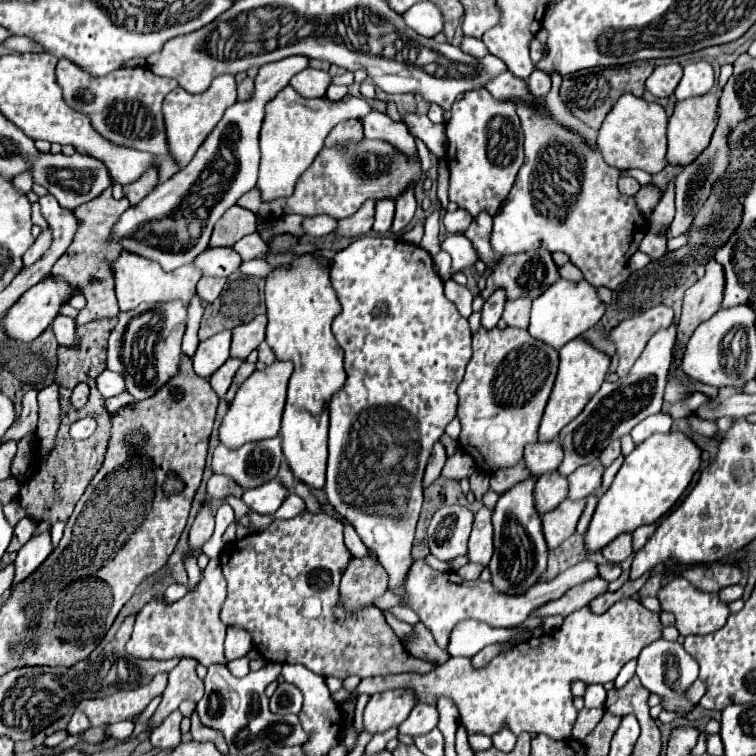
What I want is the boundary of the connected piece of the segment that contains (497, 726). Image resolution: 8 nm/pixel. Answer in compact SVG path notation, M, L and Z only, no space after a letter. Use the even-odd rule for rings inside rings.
M625 598L615 602L613 608L609 608L605 614L591 614L591 610L585 606L573 614L569 614L563 622L561 628L541 634L539 638L529 638L523 644L517 644L501 654L497 654L487 666L483 668L473 668L471 658L449 658L443 666L431 670L429 674L391 674L391 676L377 676L377 678L365 678L361 680L361 684L357 686L357 690L349 692L345 688L337 690L335 694L331 694L331 698L337 704L343 704L345 700L353 698L353 696L373 696L377 692L385 692L391 688L413 688L417 692L417 698L421 702L429 702L436 705L437 696L449 696L455 700L459 712L461 712L461 724L467 730L467 736L471 734L487 734L493 736L497 734L497 730L501 730L503 726L507 726L515 736L519 736L521 732L529 732L529 734L547 734L549 738L555 740L565 740L571 736L574 723L577 718L578 711L574 707L574 696L571 692L571 684L575 680L583 680L585 684L607 684L613 682L619 674L619 670L633 658L639 658L641 650L645 646L649 646L651 642L661 638L661 620L657 612L651 612L647 608L643 608L637 600L633 598Z

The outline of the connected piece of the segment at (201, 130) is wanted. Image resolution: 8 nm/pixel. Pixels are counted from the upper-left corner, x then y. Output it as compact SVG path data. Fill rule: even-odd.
M231 74L215 78L213 86L209 86L209 90L205 90L201 94L189 94L183 88L175 88L173 92L167 94L167 98L163 102L167 140L169 140L169 150L175 156L175 160L181 164L181 168L187 166L187 162L191 162L197 148L205 142L205 138L211 134L211 130L223 118L223 112L235 102L237 102L235 76L231 76Z

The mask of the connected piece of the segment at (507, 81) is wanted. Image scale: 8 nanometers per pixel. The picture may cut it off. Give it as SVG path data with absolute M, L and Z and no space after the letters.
M509 71L495 77L485 88L493 98L499 98L499 100L505 100L505 98L523 98L523 100L535 102L535 98L527 90L525 80L515 78Z

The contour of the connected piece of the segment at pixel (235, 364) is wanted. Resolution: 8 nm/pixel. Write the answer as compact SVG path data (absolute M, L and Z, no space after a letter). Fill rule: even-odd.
M229 358L229 360L227 360L211 378L209 378L209 382L211 382L211 386L213 386L213 390L217 392L219 398L223 398L225 392L229 390L231 382L233 382L233 376L235 376L235 372L239 370L241 364L243 364L243 360Z

